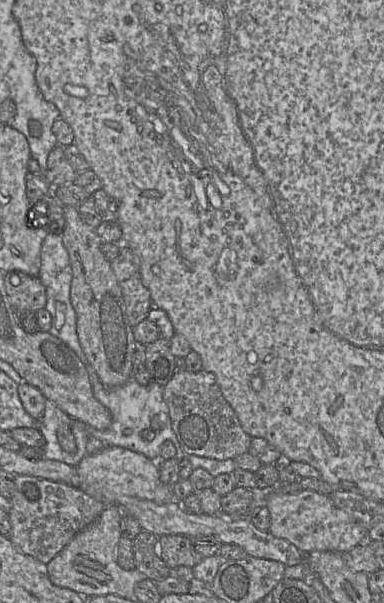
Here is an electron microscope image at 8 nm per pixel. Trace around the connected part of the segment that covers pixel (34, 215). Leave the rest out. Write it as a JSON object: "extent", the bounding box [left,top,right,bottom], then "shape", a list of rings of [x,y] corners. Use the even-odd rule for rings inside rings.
{"extent":[29,192,65,235],"shape":[[[51,192],[51,194],[46,194],[44,196],[41,196],[39,199],[37,199],[34,202],[29,201],[29,223],[30,220],[34,219],[34,222],[37,223],[37,225],[32,225],[32,226],[40,226],[45,228],[49,232],[54,232],[57,235],[61,235],[65,224],[63,207],[64,205],[62,205],[55,198],[53,192]]]}

